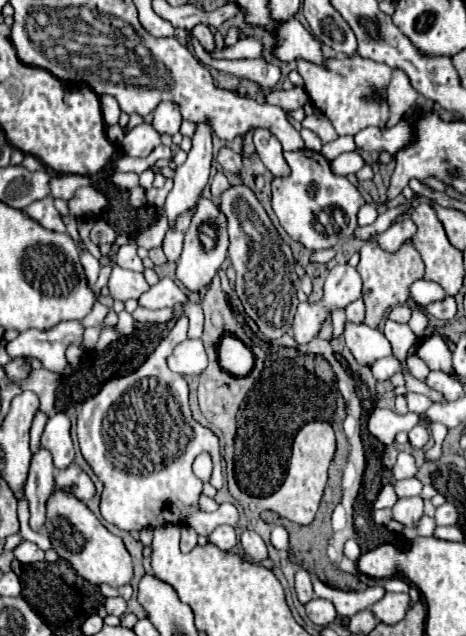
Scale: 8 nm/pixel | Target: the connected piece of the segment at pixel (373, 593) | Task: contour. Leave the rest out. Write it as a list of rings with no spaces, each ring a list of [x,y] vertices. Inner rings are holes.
[[[317,578],[313,579],[313,590],[318,598],[330,600],[334,604],[336,612],[340,616],[344,616],[344,618],[350,618],[356,612],[370,608],[374,602],[378,602],[386,594],[384,586],[380,586],[380,584],[370,586],[370,588],[366,588],[366,590],[360,592],[345,592],[327,586]]]

